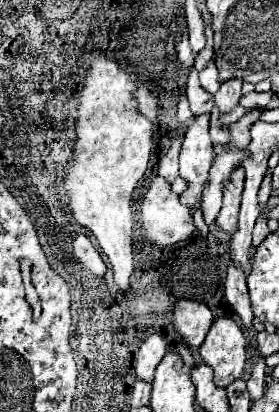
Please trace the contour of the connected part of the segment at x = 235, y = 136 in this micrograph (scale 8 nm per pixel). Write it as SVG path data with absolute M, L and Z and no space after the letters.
M248 110L236 124L230 126L230 134L232 134L232 140L228 146L220 146L216 144L216 152L222 152L226 148L246 148L248 142L250 142L250 126L260 118L262 110Z

